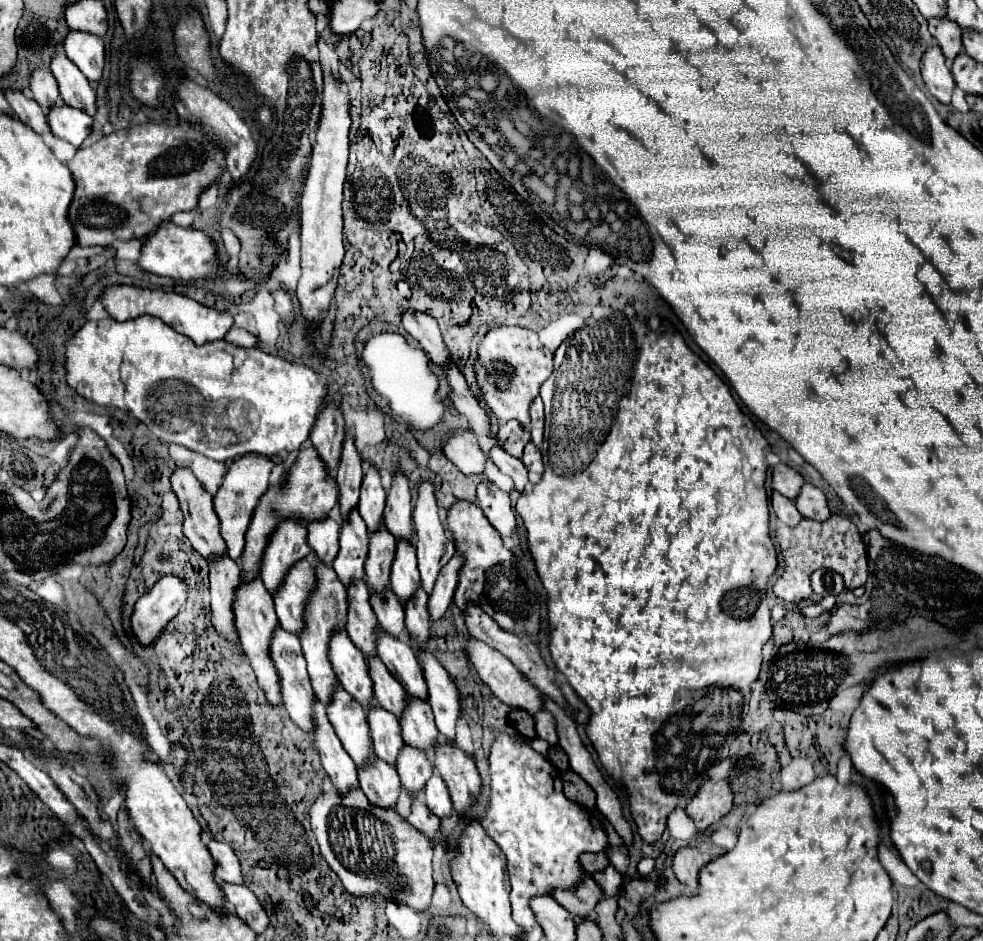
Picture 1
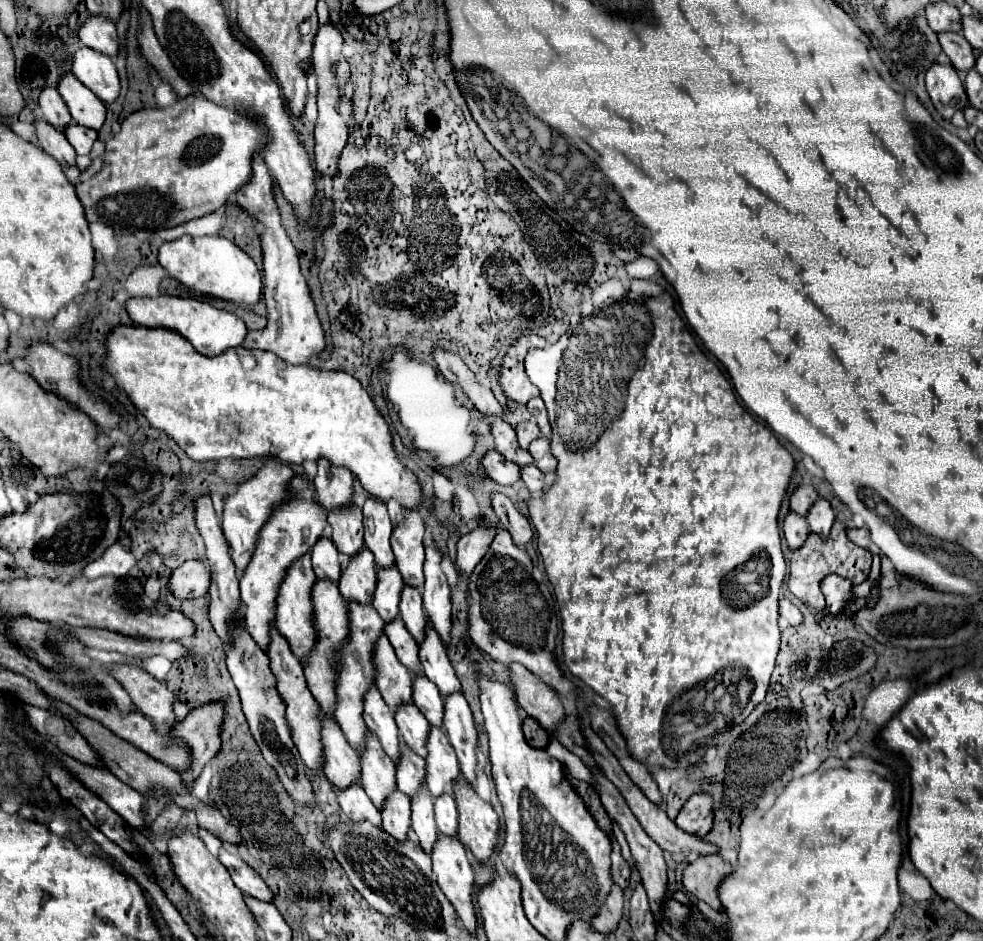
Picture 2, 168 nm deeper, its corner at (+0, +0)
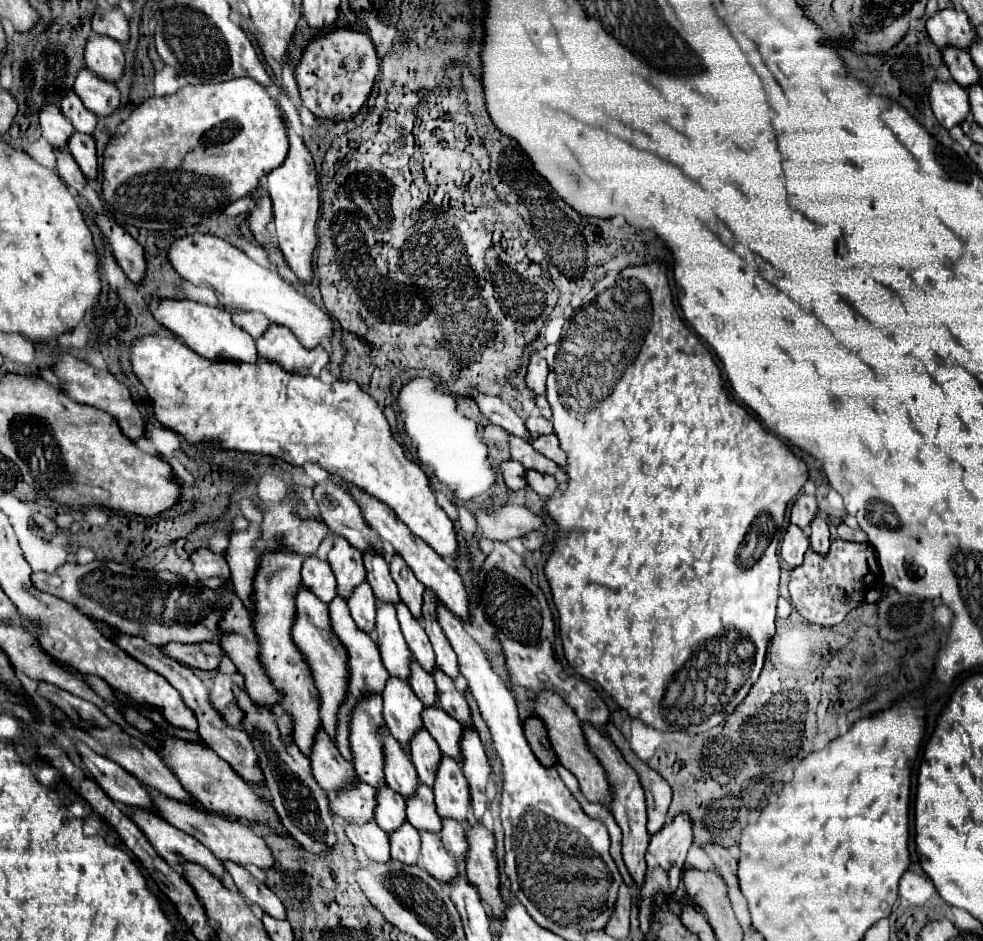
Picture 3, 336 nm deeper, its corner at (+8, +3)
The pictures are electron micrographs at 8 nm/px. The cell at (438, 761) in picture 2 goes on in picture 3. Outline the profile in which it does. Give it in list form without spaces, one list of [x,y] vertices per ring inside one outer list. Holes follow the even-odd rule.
[[[445,753],[441,755],[441,761],[435,773],[433,793],[435,793],[437,813],[441,817],[453,817],[457,821],[467,819],[469,787],[467,787],[467,781],[463,779],[459,763],[455,763],[455,759],[451,759]]]

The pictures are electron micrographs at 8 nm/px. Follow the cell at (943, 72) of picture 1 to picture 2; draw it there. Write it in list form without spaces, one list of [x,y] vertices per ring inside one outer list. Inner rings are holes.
[[[933,64],[927,70],[925,82],[927,82],[927,92],[931,96],[931,102],[943,120],[951,120],[951,116],[957,110],[963,110],[967,106],[963,80],[953,66]]]

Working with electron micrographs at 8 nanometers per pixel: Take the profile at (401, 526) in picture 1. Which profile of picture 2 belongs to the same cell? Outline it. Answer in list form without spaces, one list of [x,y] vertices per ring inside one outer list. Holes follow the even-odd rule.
[[[403,512],[405,520],[395,528],[391,546],[395,552],[395,566],[401,572],[407,586],[423,586],[423,520],[417,512]]]

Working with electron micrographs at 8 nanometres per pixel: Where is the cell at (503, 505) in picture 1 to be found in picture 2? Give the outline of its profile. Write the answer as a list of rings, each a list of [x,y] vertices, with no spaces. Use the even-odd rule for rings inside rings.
[[[497,492],[491,496],[491,502],[493,502],[493,510],[495,510],[499,522],[513,536],[513,542],[517,546],[525,546],[527,542],[531,542],[533,528],[531,528],[529,520],[515,508],[515,504],[507,496],[497,494]]]

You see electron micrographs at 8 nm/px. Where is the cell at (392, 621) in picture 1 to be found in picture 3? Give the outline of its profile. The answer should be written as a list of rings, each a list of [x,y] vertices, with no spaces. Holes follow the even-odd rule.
[[[411,659],[411,663],[409,663],[409,671],[411,671],[409,673],[409,685],[415,691],[415,695],[423,701],[425,707],[435,705],[437,695],[435,695],[435,683],[433,683],[431,675],[415,659]]]

